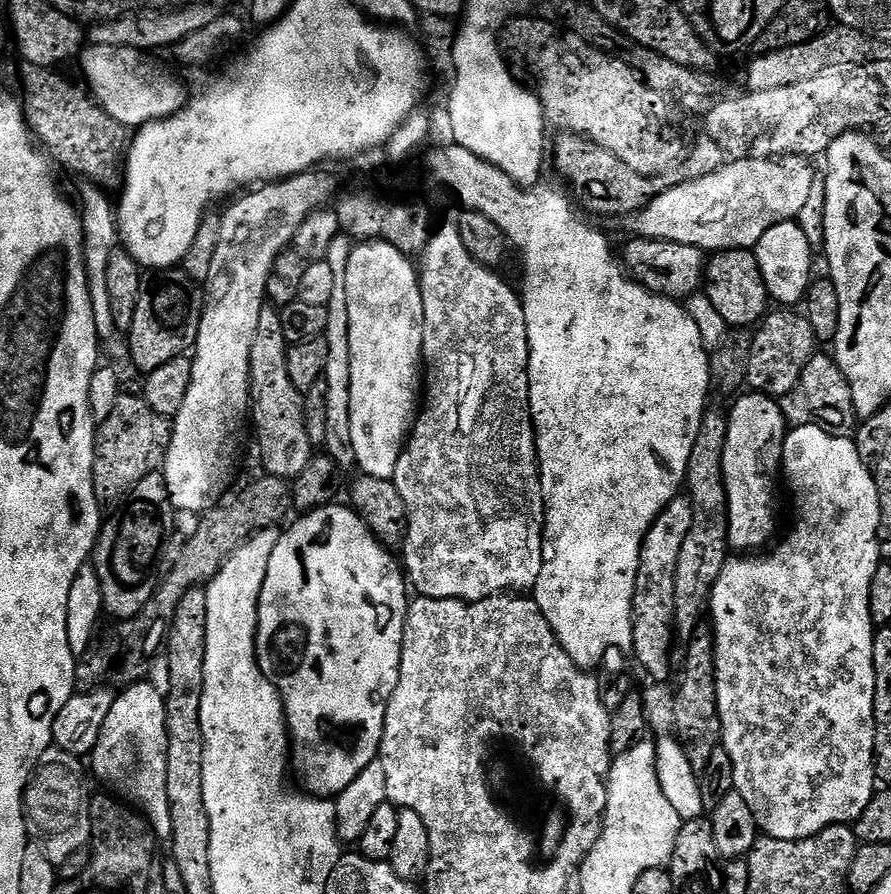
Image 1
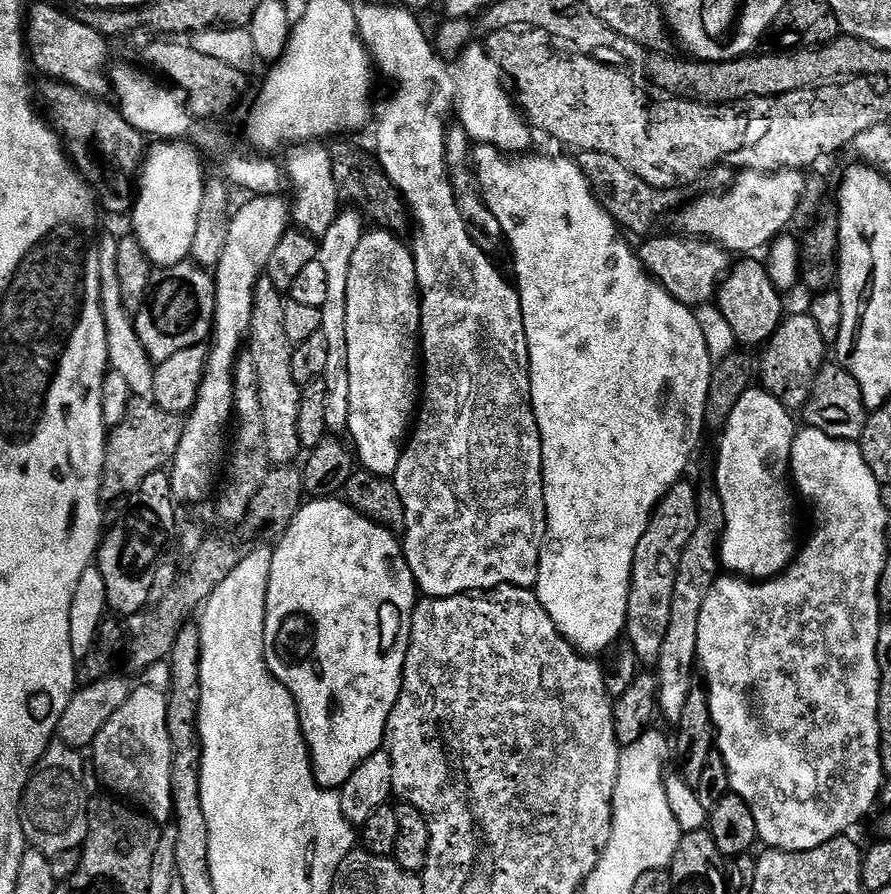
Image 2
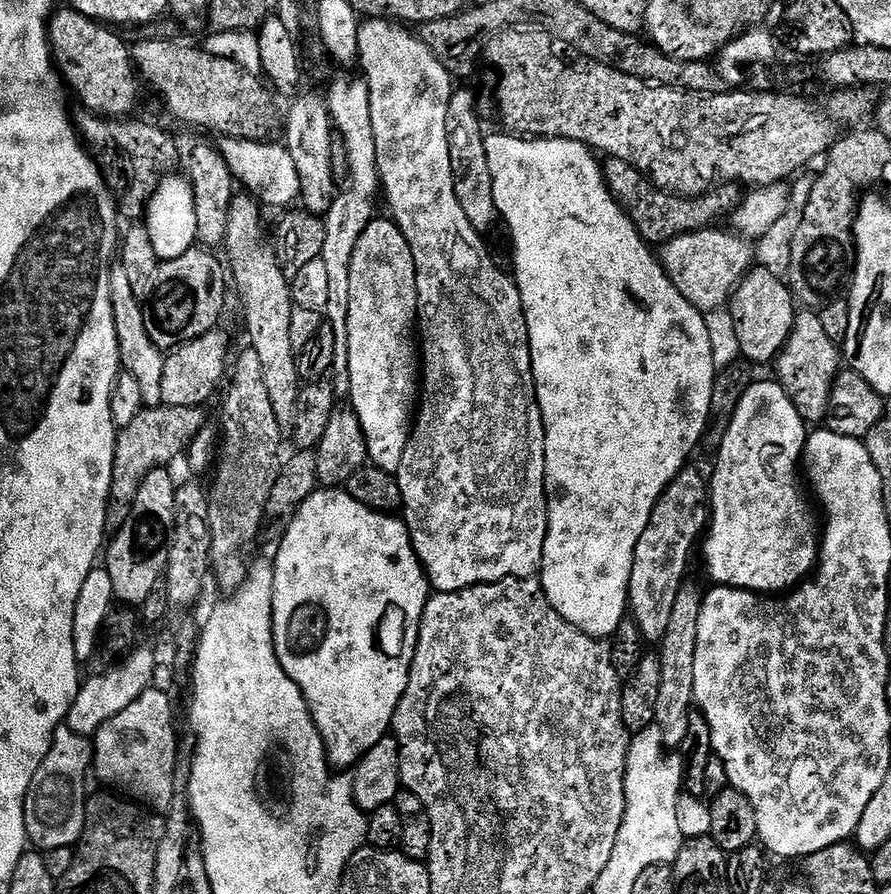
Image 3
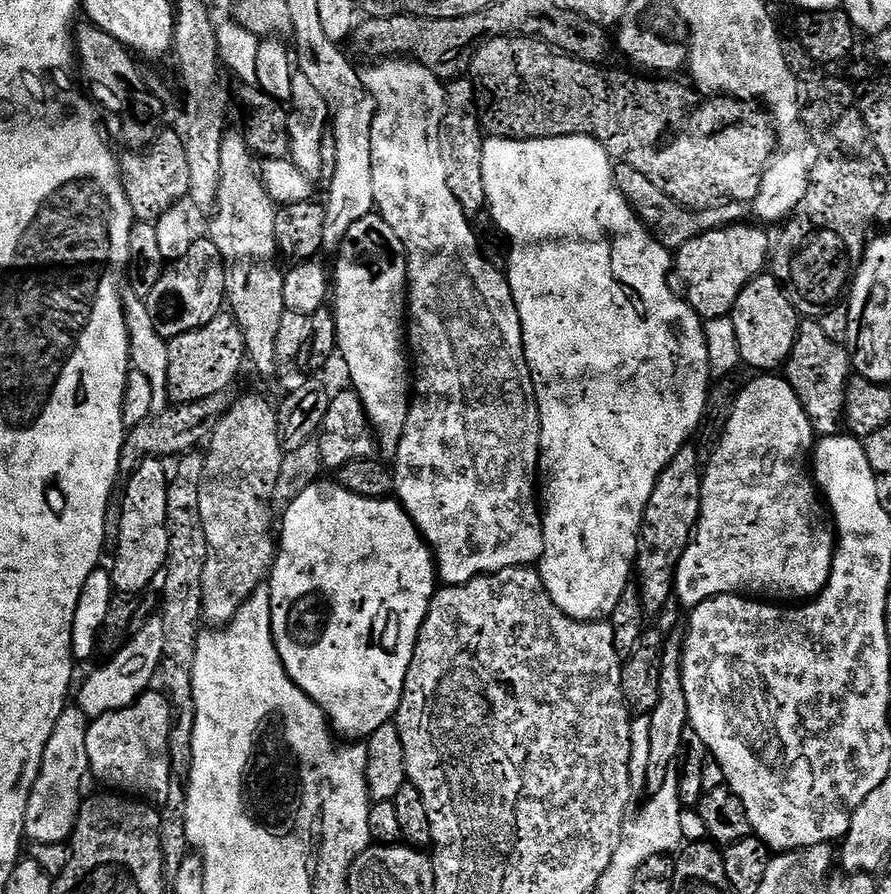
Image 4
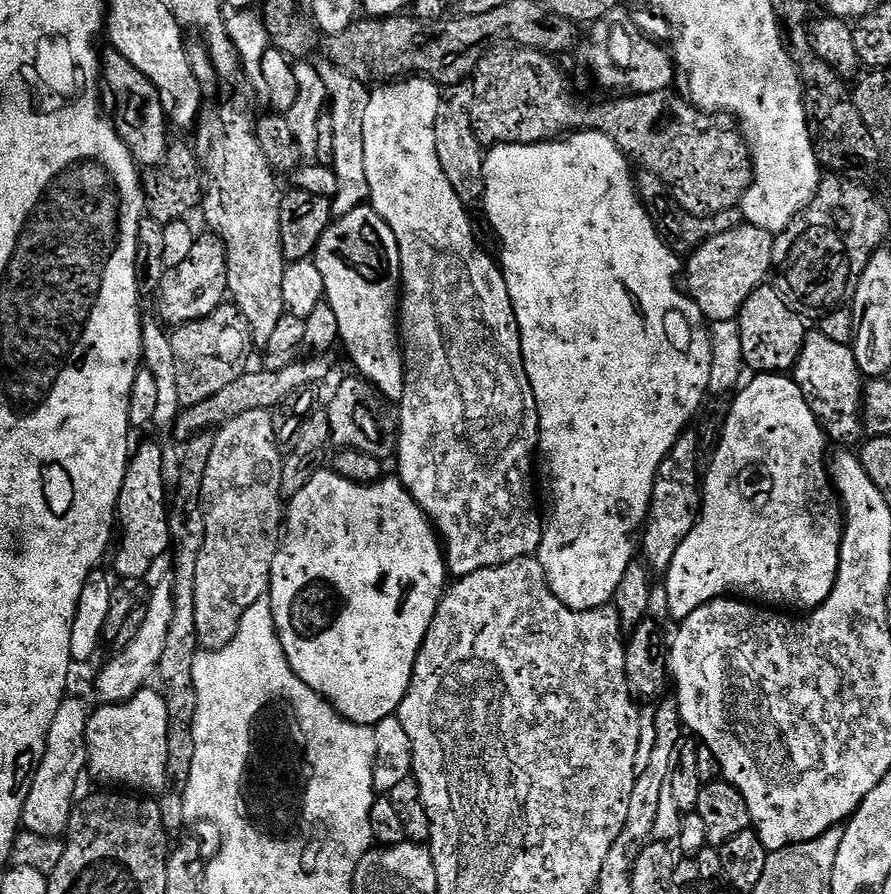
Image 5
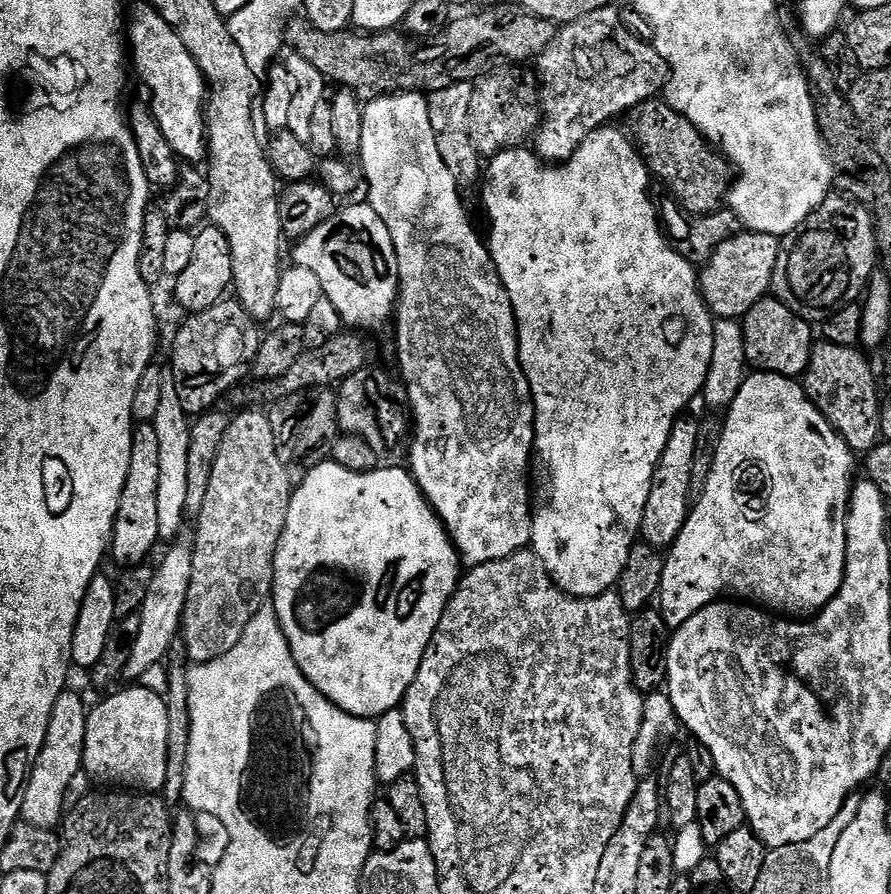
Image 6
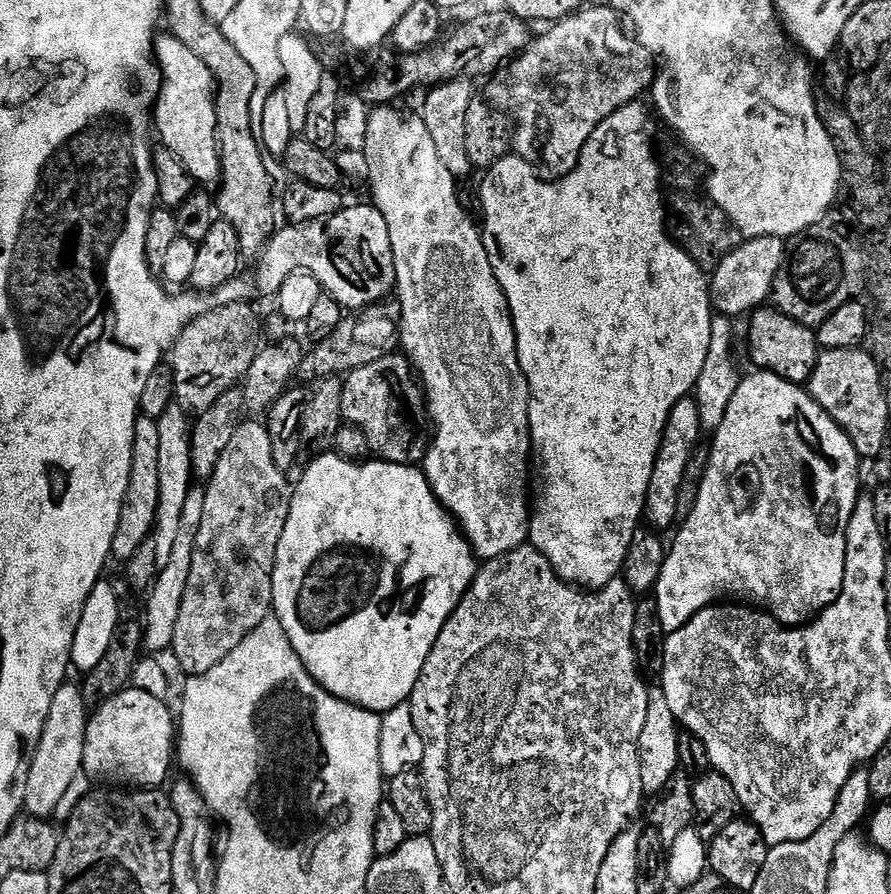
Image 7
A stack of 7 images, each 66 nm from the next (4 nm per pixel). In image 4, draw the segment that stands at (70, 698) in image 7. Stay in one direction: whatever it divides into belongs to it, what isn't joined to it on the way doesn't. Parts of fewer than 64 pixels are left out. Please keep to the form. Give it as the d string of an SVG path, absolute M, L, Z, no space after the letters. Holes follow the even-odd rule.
M78 706L64 709L50 742L46 742L46 754L34 786L30 790L30 802L26 802L24 835L32 844L62 844L72 839L72 831L80 813L82 799L79 783L90 772L86 754L86 734L89 717Z

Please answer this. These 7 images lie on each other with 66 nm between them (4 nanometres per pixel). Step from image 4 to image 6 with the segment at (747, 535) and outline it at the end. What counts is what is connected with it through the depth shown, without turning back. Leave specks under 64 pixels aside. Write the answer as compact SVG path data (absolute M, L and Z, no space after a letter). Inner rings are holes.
M757 372L745 375L742 390L738 398L726 410L723 417L724 429L721 444L718 446L713 468L710 470L705 492L689 511L688 520L682 526L678 538L667 549L661 586L658 593L658 611L664 617L669 629L683 626L698 610L708 604L715 604L721 598L728 598L733 592L740 602L751 602L772 614L784 618L812 618L824 611L824 607L838 594L844 581L844 563L846 562L846 524L848 523L848 499L852 497L852 460L854 453L848 449L846 442L830 426L830 422L812 405L803 387L795 379L779 376L773 372Z

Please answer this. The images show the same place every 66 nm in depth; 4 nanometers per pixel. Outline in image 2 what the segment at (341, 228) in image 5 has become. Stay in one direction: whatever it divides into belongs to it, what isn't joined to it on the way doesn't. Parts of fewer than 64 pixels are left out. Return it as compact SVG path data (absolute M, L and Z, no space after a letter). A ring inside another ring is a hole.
M387 230L365 231L358 242L358 248L354 250L350 259L349 282L346 285L346 322L345 322L345 346L344 356L348 361L348 432L352 435L351 447L354 449L355 459L363 471L392 478L396 475L396 467L400 461L400 454L404 450L406 437L410 432L410 425L414 420L414 413L418 408L418 337L420 334L420 297L416 287L416 263L412 257L412 249L407 243L399 239L399 235Z

